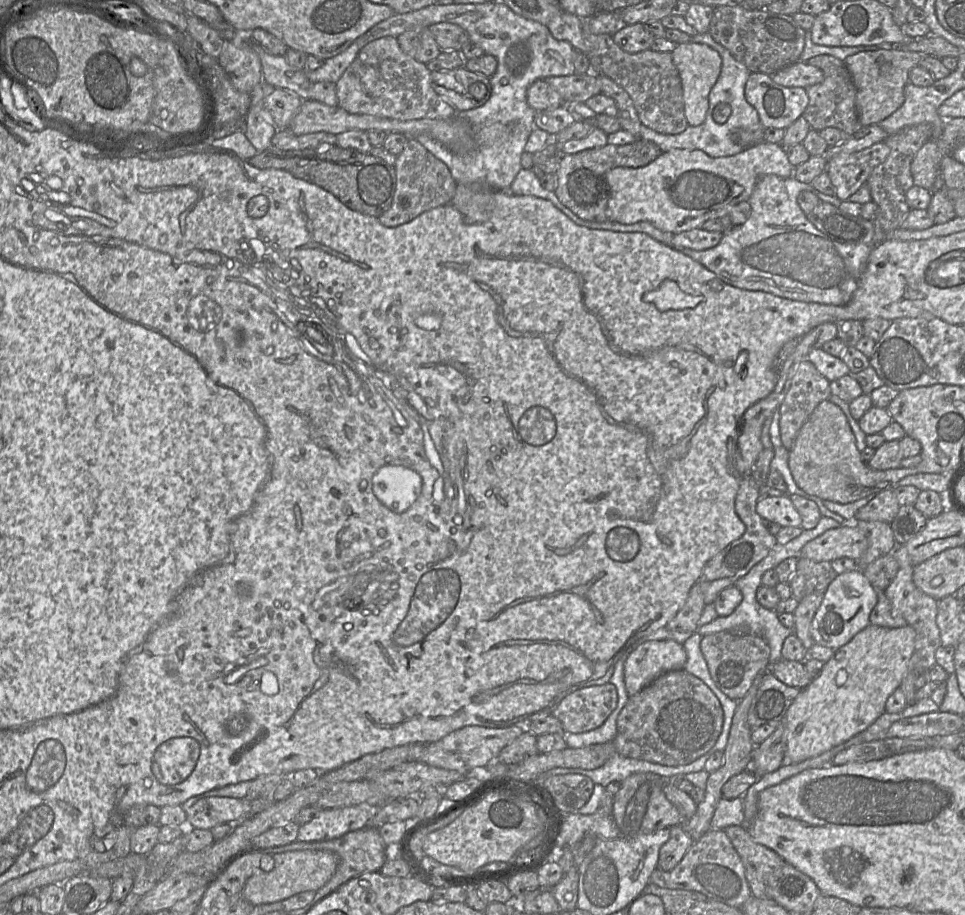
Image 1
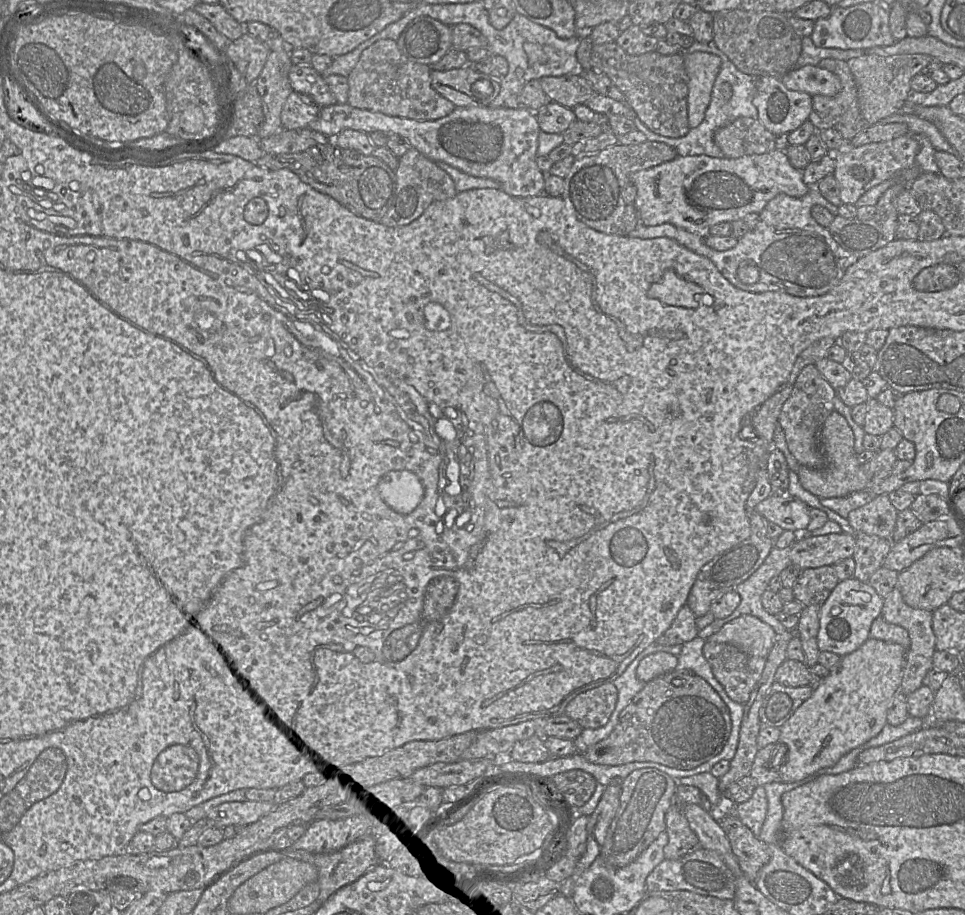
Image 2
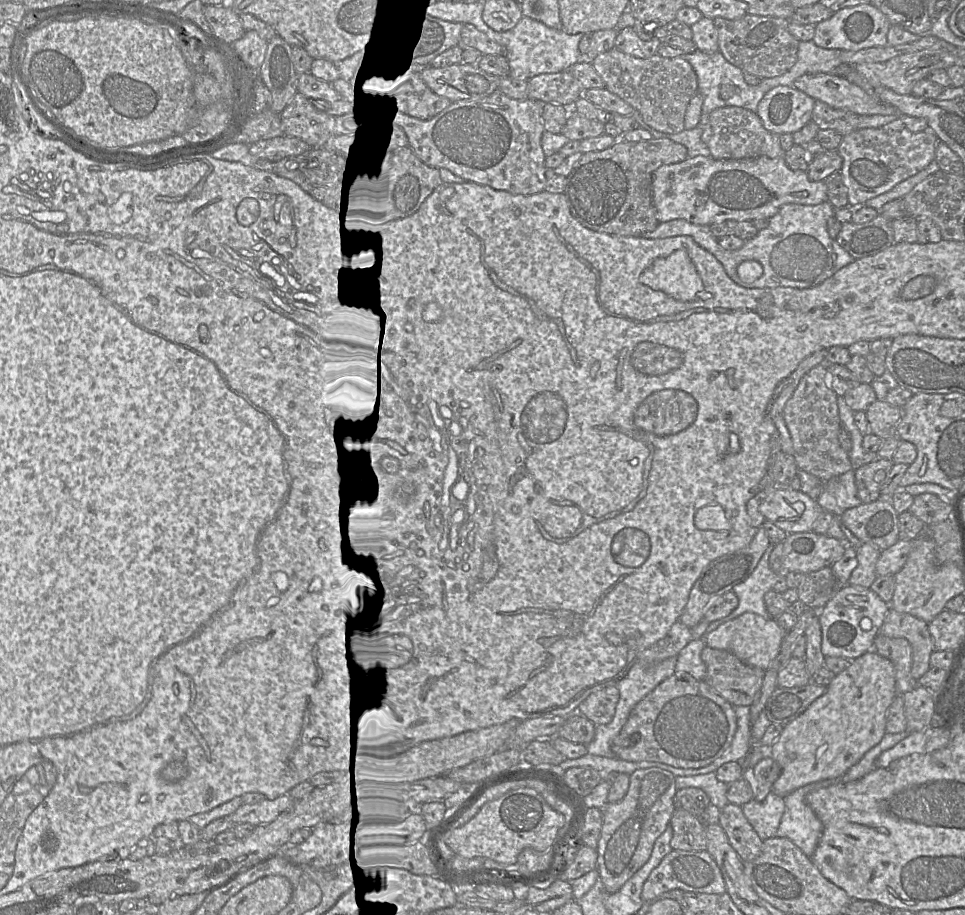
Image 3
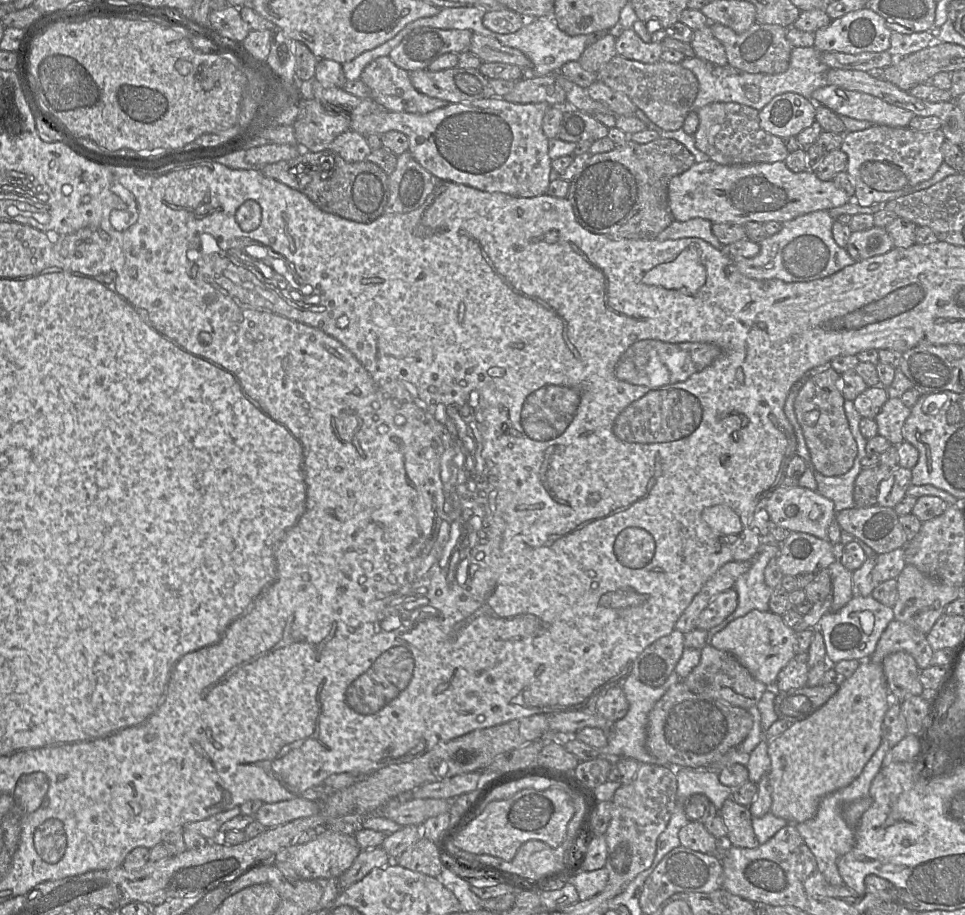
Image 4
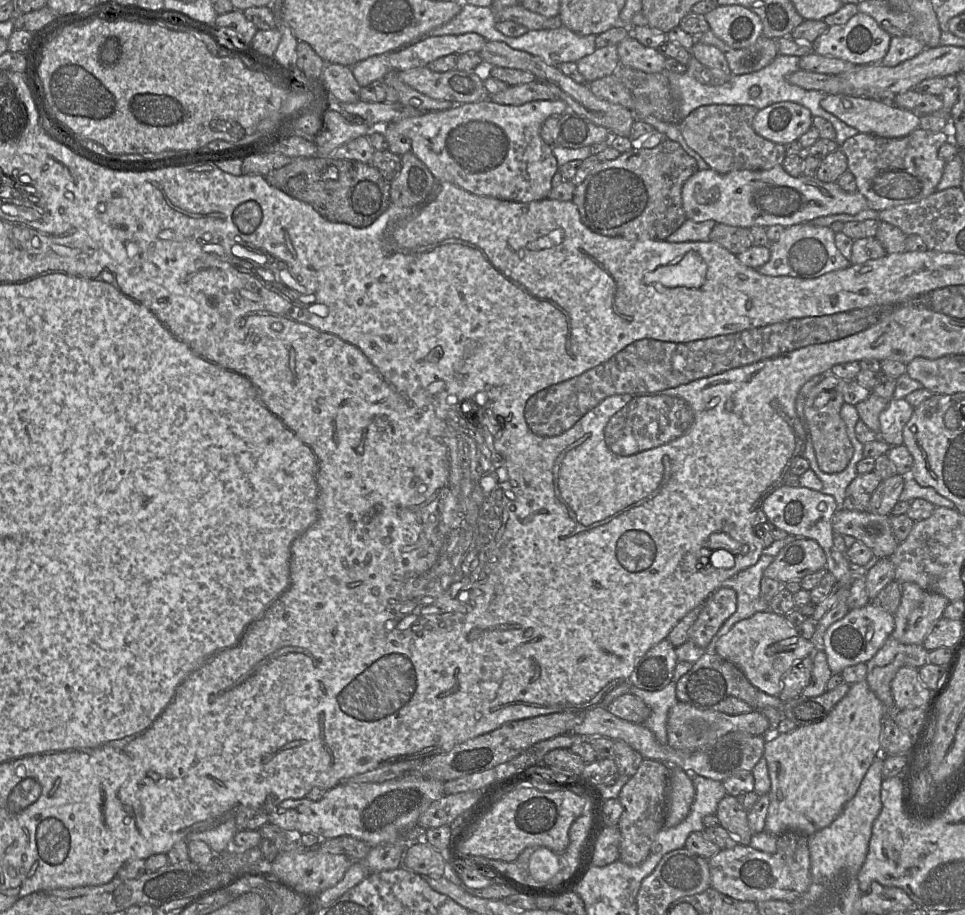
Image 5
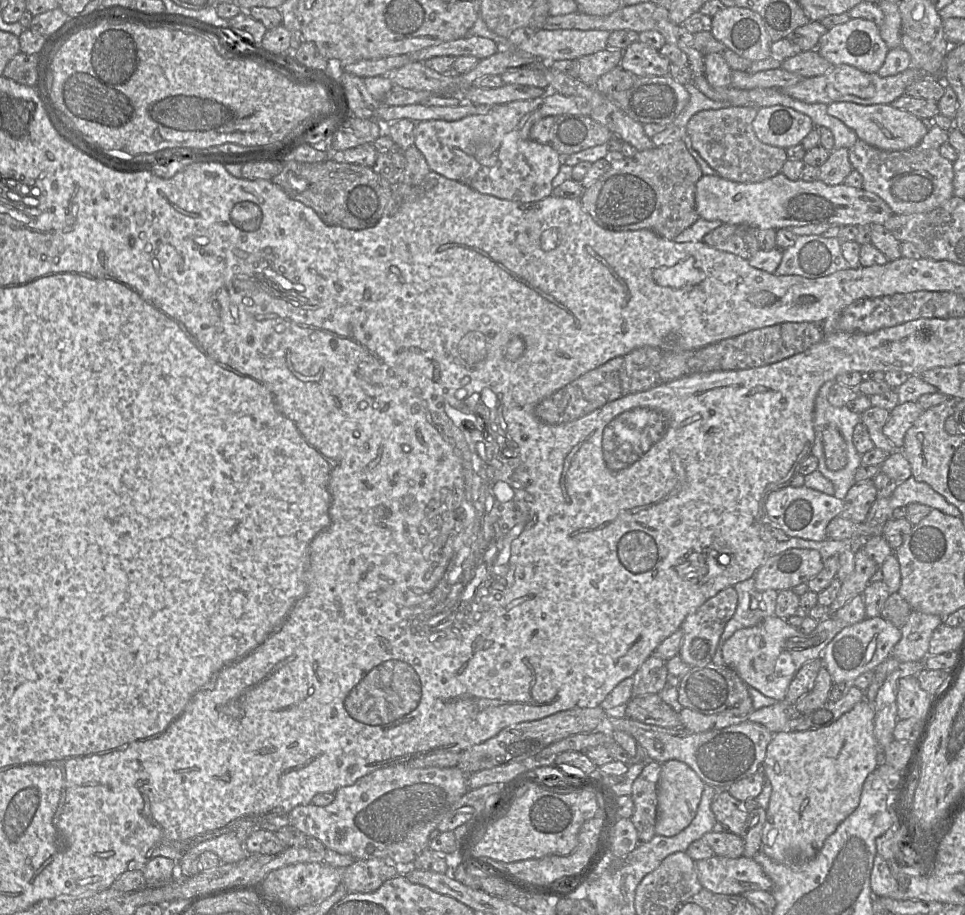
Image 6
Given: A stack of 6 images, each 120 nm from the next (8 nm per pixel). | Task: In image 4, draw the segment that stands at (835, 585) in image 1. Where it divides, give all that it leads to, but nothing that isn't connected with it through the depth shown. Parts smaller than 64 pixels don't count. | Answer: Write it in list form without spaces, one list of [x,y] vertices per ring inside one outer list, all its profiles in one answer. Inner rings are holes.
[[[853,596],[837,612],[828,612],[819,621],[818,630],[822,633],[828,661],[834,665],[842,660],[866,660],[876,649],[876,645],[894,619],[893,608],[886,606],[872,597]]]

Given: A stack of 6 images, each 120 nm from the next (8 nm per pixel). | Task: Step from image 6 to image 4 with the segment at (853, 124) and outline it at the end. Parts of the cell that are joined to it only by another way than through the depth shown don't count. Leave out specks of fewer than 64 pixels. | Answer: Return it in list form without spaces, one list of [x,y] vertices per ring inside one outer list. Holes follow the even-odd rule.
[[[829,84],[816,89],[811,100],[839,116],[869,121],[874,125],[906,128],[915,116],[911,111],[889,104],[875,96]]]

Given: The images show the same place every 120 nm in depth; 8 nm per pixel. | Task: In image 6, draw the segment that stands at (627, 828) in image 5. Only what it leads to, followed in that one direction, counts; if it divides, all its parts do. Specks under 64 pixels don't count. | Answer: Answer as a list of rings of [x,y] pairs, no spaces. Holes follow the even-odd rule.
[[[648,761],[632,784],[630,796],[634,802],[634,812],[630,819],[637,830],[640,843],[649,842],[655,835],[660,773],[661,764]]]

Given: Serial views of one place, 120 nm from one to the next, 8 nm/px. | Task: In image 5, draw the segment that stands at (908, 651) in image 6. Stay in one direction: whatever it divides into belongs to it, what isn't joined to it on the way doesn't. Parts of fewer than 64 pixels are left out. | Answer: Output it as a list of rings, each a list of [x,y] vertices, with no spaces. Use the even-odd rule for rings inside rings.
[[[901,583],[901,601],[894,614],[895,628],[891,636],[903,644],[923,644],[936,621],[943,617],[944,610],[949,603],[946,597],[928,592],[916,583]]]

